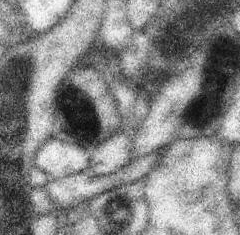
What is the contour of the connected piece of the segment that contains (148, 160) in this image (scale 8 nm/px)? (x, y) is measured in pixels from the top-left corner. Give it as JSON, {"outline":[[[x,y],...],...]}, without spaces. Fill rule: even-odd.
{"outline":[[[150,152],[150,154],[146,154],[146,156],[138,158],[138,160],[134,160],[134,162],[128,164],[126,168],[114,172],[112,176],[96,176],[96,174],[88,168],[88,170],[84,170],[84,172],[70,174],[70,176],[64,176],[64,178],[60,178],[60,180],[48,180],[42,188],[48,192],[50,200],[54,202],[54,208],[62,208],[62,210],[66,210],[66,208],[76,208],[76,206],[80,206],[80,204],[84,204],[84,202],[94,200],[96,196],[100,196],[100,194],[104,194],[104,192],[116,190],[116,188],[120,188],[120,186],[124,186],[124,184],[140,182],[142,176],[148,176],[150,170],[156,168],[158,160],[160,160],[160,152]]]}

